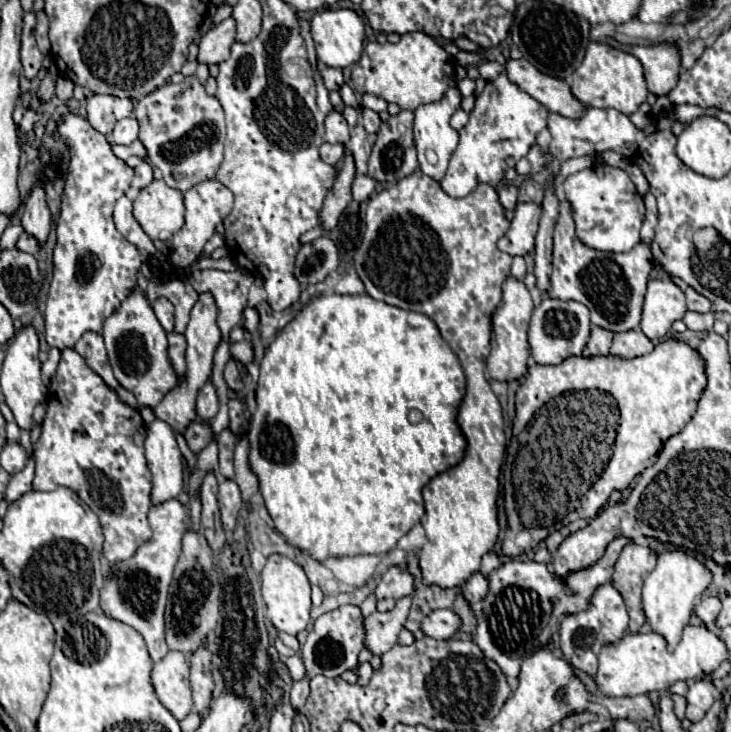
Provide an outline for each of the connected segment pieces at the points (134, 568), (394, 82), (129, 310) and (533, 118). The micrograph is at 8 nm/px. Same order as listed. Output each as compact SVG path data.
M167 500L163 504L151 506L149 526L153 536L143 542L129 560L109 566L105 572L105 586L101 588L101 610L107 616L133 626L145 638L147 650L155 662L169 650L165 642L165 606L173 568L181 552L181 538L187 530L185 520L187 510L179 500Z
M425 32L403 34L397 44L369 42L351 68L351 80L359 94L373 94L409 110L441 100L453 76L455 60L451 60L445 48Z
M139 288L127 296L127 300L115 314L105 320L103 338L117 382L125 390L133 392L141 406L157 406L161 398L165 398L165 394L173 390L173 386L177 386L177 376L171 370L167 356L167 334L157 322L153 308Z
M501 74L501 90L495 80L487 82L477 96L467 126L459 130L459 146L449 160L449 168L441 178L441 188L449 196L463 198L477 190L479 184L497 186L505 178L505 170L515 166L535 144L537 132L547 126L547 110L535 98L525 94L519 86Z

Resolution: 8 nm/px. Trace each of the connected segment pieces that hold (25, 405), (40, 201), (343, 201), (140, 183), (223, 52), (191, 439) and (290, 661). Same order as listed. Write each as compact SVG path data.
M25 324L9 342L7 342L7 354L3 362L1 372L1 388L5 394L7 406L13 410L15 422L19 428L31 428L33 426L33 408L45 400L47 386L41 382L41 362L37 358L39 354L39 338L31 324Z
M33 188L31 196L25 202L21 224L27 234L35 236L35 240L45 246L49 230L51 230L51 214L45 202L45 192L41 188Z
M347 154L343 168L339 170L339 176L333 184L333 188L327 192L323 208L321 208L321 226L331 232L337 226L337 220L341 216L341 212L347 208L347 204L351 202L351 182L355 176L355 164L353 158Z
M143 160L137 168L135 168L135 178L133 178L133 188L135 190L141 190L141 188L145 188L149 182L153 180L153 168Z
M227 18L221 24L213 26L199 42L199 64L221 64L229 58L229 48L235 42L235 20Z
M199 420L191 422L185 430L185 440L187 440L187 446L191 448L191 452L195 452L195 454L201 452L207 446L207 442L211 440L209 424L203 424Z
M299 656L287 658L287 660L285 660L285 664L287 664L289 674L291 674L291 678L293 678L295 682L297 682L297 680L301 680L301 678L305 676L305 668L303 668L303 662L301 662L301 658L299 658Z

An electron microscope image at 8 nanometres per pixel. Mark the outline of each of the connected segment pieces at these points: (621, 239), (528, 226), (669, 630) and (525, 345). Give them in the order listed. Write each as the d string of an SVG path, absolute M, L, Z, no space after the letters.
M599 162L587 170L567 176L563 188L567 202L577 204L577 236L589 248L629 252L641 240L639 230L645 216L645 204L625 170Z
M535 202L517 204L509 232L499 240L499 248L509 256L525 256L533 252L535 234L539 228L541 206Z
M667 546L665 552L659 554L657 566L647 576L643 586L643 608L645 608L647 622L657 634L665 636L671 650L681 640L681 632L689 622L693 606L697 604L705 588L711 584L711 580L713 580L713 572L689 550L679 546Z
M507 278L503 284L503 300L493 314L493 336L491 336L491 354L487 358L487 374L499 382L515 382L527 374L527 358L529 358L529 342L527 328L533 312L533 300L523 282L515 278Z

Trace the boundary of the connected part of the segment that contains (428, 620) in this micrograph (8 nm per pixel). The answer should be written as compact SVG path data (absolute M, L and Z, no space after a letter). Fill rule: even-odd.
M433 610L423 618L421 630L435 640L447 640L459 630L459 618L451 610Z

